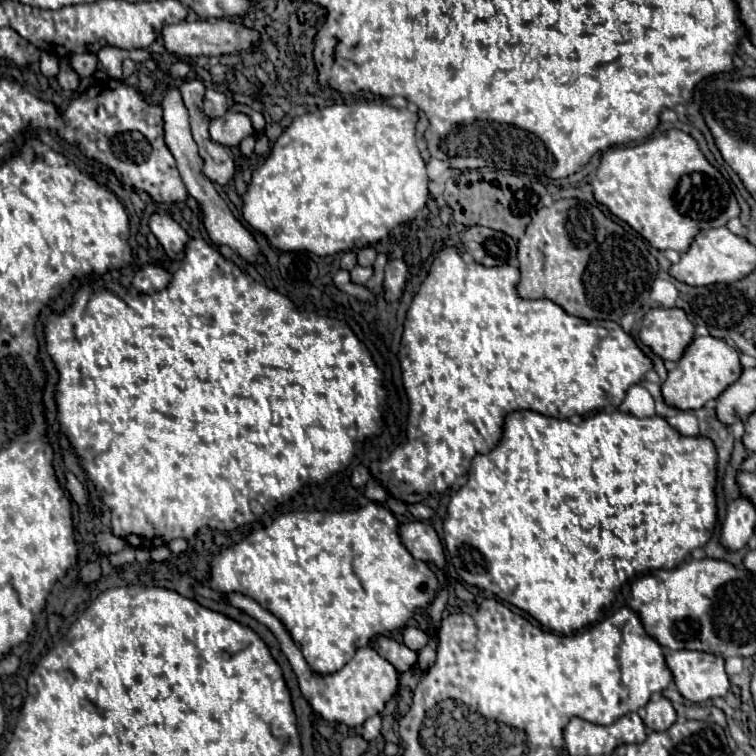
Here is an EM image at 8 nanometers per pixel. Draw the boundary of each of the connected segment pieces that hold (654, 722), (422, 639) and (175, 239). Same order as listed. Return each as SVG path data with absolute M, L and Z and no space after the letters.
M663 695L651 699L645 709L647 709L647 715L643 721L653 731L667 731L677 719L677 713L675 713L671 701Z
M411 625L403 629L403 639L405 639L405 645L409 649L413 649L413 651L421 651L427 645L427 641L429 641L427 633L423 633L421 629L411 627Z
M153 215L149 221L149 227L153 231L153 235L159 239L159 243L163 245L163 249L167 251L167 255L177 255L185 249L189 235L169 217L169 215Z

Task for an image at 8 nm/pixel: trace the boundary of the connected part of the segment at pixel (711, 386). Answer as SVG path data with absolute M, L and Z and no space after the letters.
M695 337L693 343L687 347L683 357L679 359L677 367L669 371L663 383L663 397L669 405L677 409L699 409L707 401L717 399L735 379L741 375L739 351L727 345L723 339L717 337Z

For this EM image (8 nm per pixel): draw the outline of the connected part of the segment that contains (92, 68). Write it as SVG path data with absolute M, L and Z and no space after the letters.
M85 52L81 55L69 55L69 59L71 59L71 67L75 67L75 71L79 71L79 75L83 75L83 83L79 85L79 91L85 91L89 87L89 83L93 81L93 73L97 71L97 55Z

